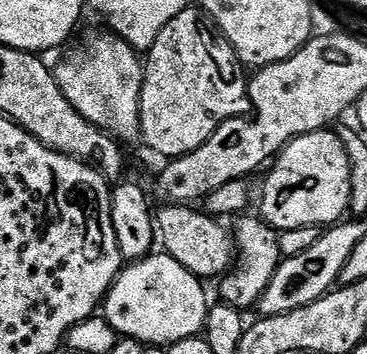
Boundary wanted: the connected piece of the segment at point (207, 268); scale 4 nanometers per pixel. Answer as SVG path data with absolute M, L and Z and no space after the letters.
M165 203L164 208L156 208L154 212L154 227L156 239L163 255L174 258L174 262L182 262L190 274L201 278L213 276L219 278L229 271L234 264L234 240L224 230L219 219L213 218L207 212L196 206L187 204Z

